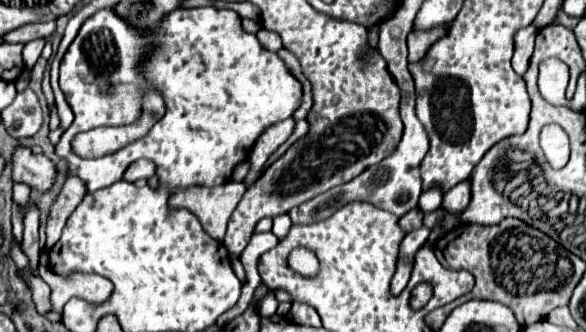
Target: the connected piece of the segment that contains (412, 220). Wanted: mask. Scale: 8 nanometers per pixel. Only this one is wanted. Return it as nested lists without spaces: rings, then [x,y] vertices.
[[[416,207],[400,218],[399,225],[406,233],[419,229],[423,225],[423,215],[419,207]]]

